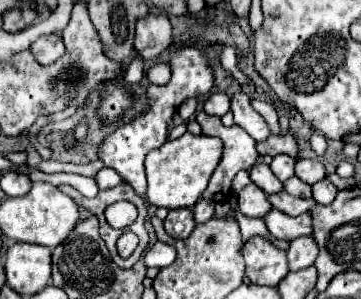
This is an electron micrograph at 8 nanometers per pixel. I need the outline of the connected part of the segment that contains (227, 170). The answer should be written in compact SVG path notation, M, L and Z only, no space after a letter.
M199 112L195 120L199 122L203 134L223 140L223 158L213 172L209 186L203 192L203 198L211 202L225 202L227 194L231 192L231 182L235 174L239 170L251 170L251 166L259 158L255 140L239 126L225 128L217 116L207 116L205 112Z

